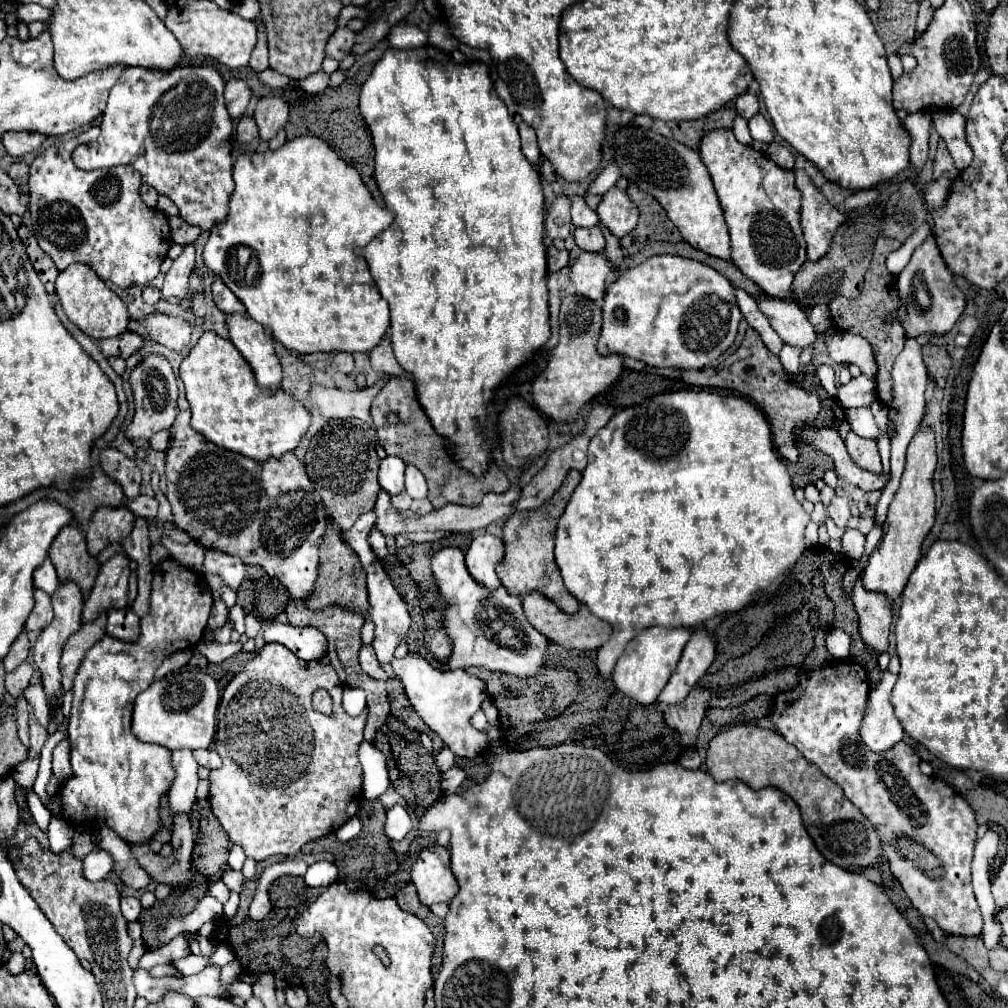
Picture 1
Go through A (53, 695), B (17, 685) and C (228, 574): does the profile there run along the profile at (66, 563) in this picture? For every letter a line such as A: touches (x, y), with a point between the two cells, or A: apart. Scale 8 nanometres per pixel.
A: touches (77, 586)
B: apart
C: apart

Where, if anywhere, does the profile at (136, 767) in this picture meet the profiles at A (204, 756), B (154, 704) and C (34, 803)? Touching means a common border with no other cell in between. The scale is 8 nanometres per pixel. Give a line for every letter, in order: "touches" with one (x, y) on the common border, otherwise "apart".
A: apart
B: touches (131, 719)
C: touches (47, 809)

